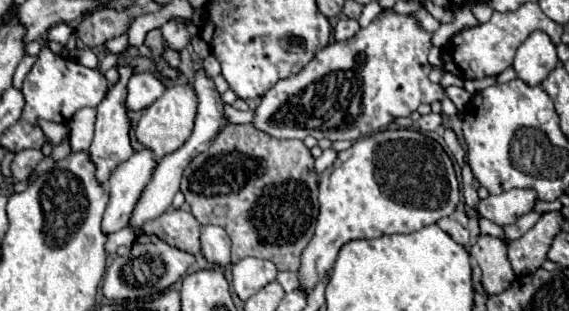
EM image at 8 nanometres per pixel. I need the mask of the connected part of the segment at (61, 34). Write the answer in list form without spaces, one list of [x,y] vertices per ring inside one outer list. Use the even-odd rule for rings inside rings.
[[[57,24],[55,28],[49,30],[49,36],[47,36],[47,38],[49,38],[51,42],[57,42],[57,44],[63,44],[63,46],[65,46],[65,42],[69,40],[71,34],[73,34],[73,30],[71,30],[67,24]]]

